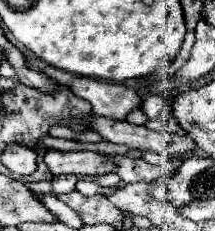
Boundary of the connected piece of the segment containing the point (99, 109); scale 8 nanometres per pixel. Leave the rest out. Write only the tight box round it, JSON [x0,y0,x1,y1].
[23,50,141,120]

